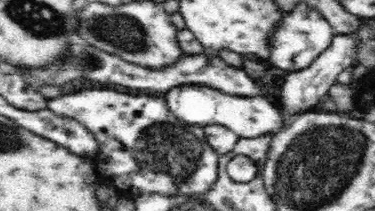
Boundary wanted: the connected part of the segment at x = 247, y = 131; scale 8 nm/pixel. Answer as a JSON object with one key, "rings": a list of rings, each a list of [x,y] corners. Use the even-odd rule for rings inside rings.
{"rings":[[[195,84],[181,85],[173,87],[169,92],[161,94],[166,100],[167,106],[176,119],[182,120],[190,126],[206,127],[218,125],[226,127],[232,131],[237,138],[254,139],[267,134],[280,134],[285,129],[285,123],[282,115],[278,111],[278,103],[275,105],[266,97],[228,95],[224,91],[218,91],[211,87],[200,86]]]}

